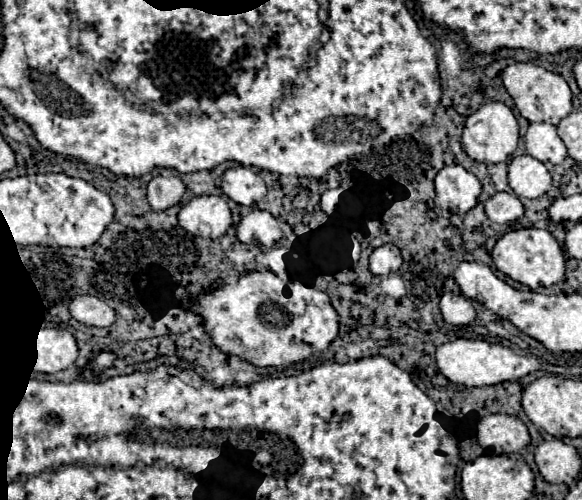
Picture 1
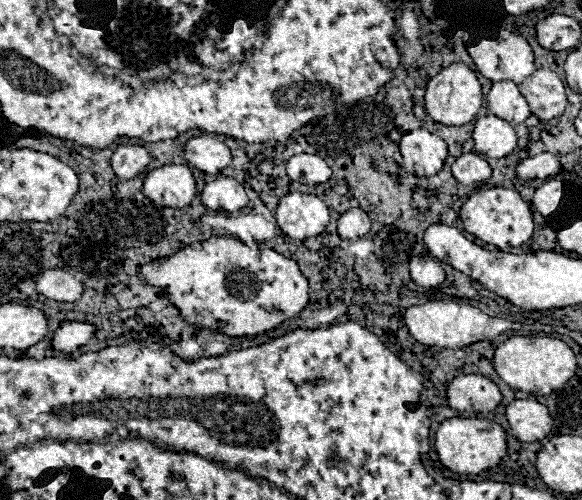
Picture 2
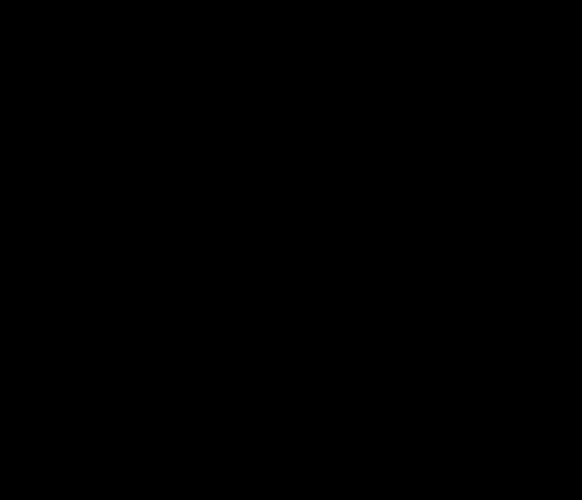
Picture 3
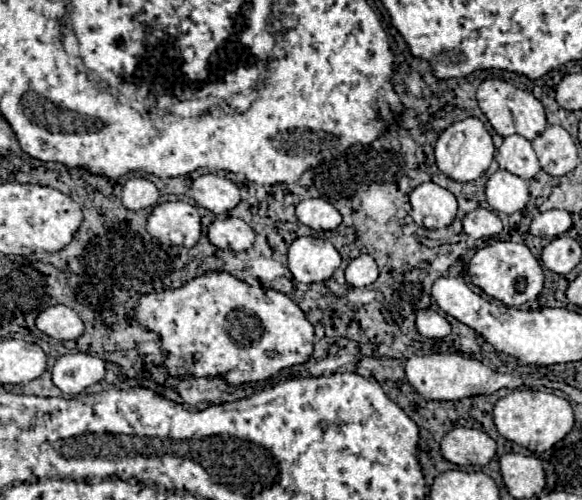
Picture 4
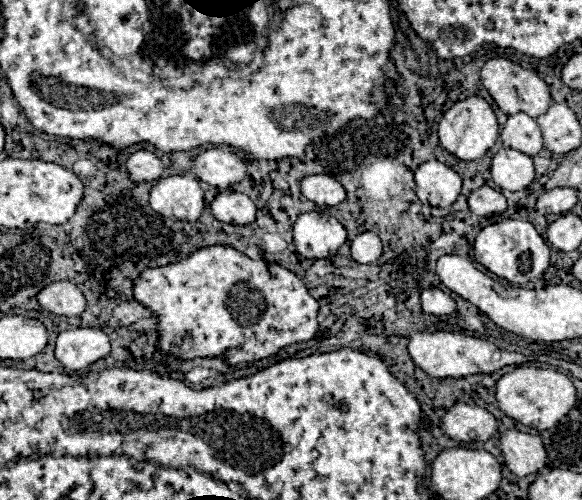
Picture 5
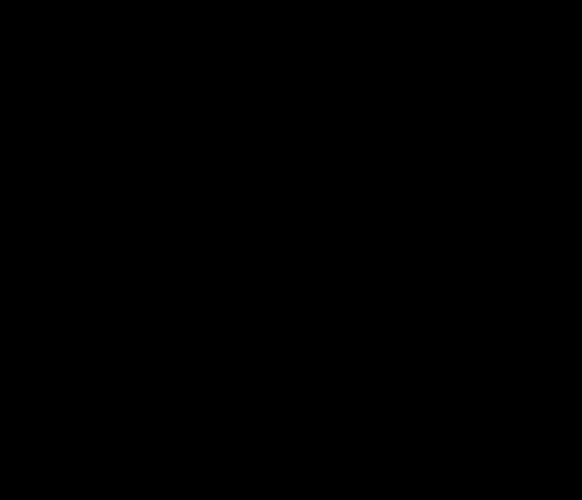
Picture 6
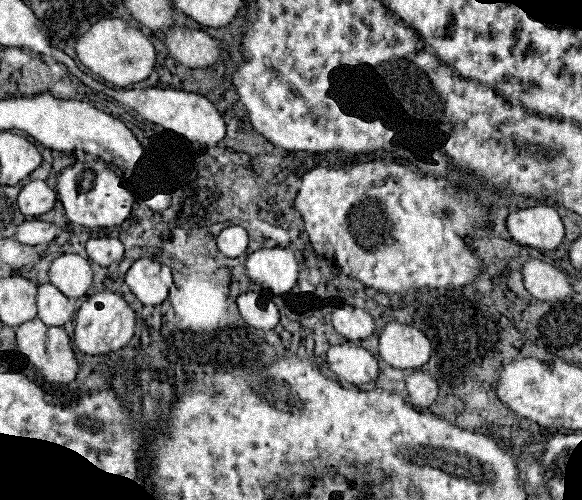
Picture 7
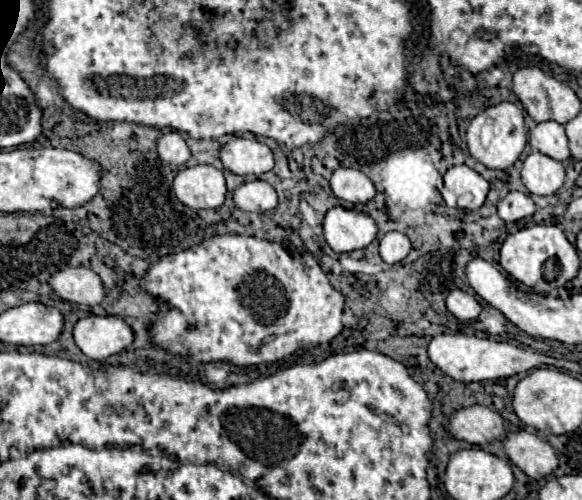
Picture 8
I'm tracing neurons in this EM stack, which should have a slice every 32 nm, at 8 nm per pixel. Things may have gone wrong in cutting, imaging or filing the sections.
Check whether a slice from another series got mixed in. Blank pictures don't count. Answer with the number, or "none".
none

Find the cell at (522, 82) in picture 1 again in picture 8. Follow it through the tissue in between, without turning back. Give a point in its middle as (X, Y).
(547, 100)

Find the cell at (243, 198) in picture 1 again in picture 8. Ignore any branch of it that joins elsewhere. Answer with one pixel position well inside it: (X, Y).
(244, 155)

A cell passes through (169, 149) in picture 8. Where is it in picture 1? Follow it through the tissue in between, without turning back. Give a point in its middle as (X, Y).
(164, 192)

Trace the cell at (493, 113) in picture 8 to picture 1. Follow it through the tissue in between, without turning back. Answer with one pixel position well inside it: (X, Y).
(490, 136)

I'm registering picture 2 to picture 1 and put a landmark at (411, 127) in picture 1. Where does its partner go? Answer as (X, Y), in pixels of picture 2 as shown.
(374, 90)

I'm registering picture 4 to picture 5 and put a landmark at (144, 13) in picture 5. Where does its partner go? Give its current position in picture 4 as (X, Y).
(139, 37)

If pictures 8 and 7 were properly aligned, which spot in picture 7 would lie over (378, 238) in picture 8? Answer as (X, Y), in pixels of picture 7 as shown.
(245, 253)

